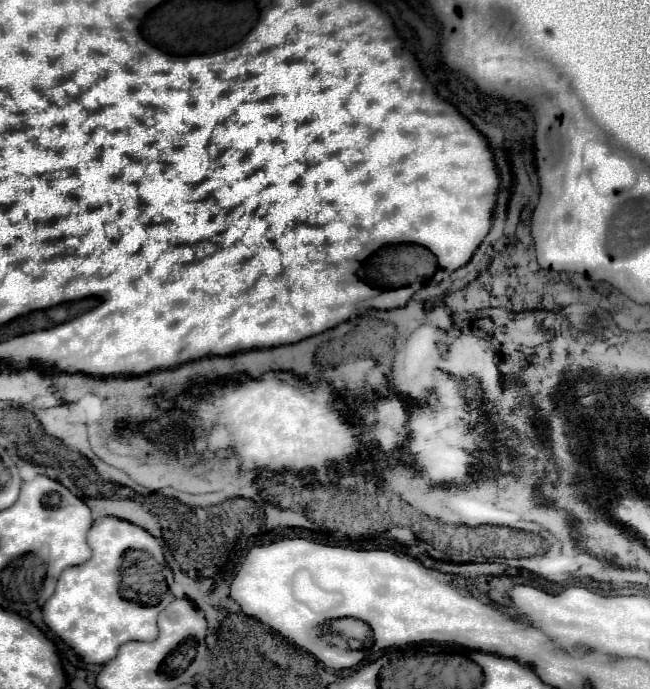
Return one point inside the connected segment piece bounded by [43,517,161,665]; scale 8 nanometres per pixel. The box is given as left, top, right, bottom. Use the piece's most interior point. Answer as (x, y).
(86, 611)

